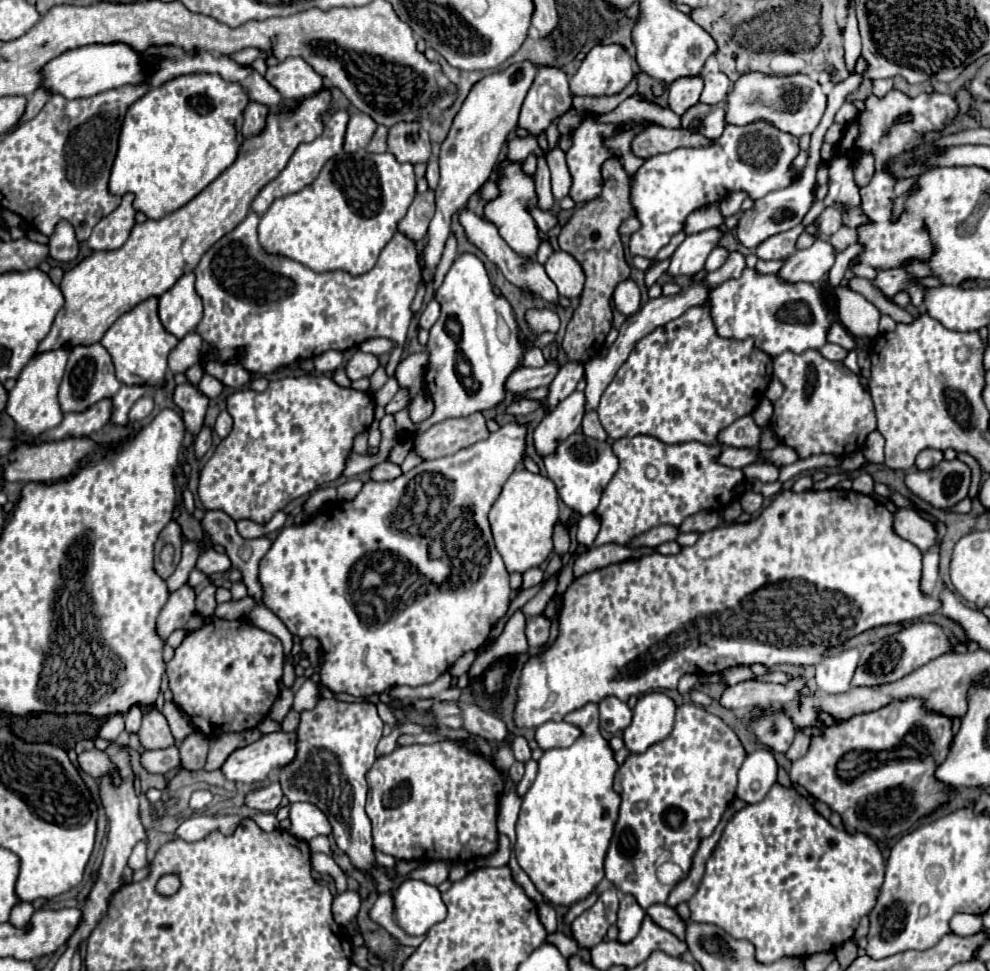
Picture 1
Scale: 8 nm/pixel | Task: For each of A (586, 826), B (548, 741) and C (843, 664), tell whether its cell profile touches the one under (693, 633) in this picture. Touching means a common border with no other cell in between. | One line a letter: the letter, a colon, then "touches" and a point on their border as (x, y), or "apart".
A: touches (581, 708)
B: touches (549, 720)
C: touches (822, 660)

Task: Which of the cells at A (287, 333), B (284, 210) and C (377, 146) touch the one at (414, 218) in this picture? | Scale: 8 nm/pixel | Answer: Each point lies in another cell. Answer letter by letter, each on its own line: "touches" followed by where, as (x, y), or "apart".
A: touches (406, 236)
B: touches (406, 212)
C: apart

